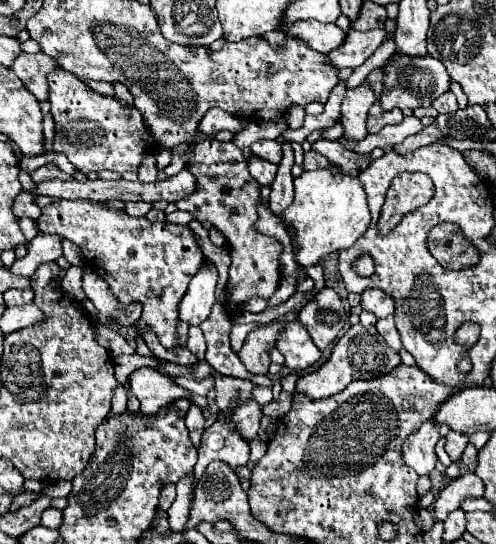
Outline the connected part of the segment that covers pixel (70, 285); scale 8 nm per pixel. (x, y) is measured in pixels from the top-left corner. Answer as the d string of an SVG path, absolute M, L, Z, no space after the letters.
M69 267L67 273L65 273L65 277L61 279L61 289L71 299L77 299L77 301L85 299L85 291L81 287L81 277L83 277L83 269L81 267Z

